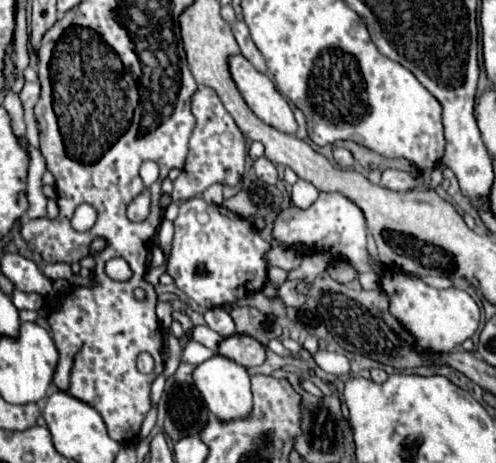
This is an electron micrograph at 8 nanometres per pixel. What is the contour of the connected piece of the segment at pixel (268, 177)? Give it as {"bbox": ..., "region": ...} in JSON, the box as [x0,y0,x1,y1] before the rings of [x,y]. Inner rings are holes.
{"bbox":[253,156,277,184],"region":[[[261,156],[259,160],[255,160],[253,170],[255,170],[257,178],[263,180],[263,182],[267,182],[267,184],[275,184],[275,182],[277,182],[277,168],[275,168],[275,164],[269,162],[265,156]]]}

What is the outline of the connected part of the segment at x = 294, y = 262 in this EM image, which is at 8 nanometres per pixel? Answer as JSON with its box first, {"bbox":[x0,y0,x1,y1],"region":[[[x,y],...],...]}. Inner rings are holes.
{"bbox":[267,246,301,270],"region":[[[273,246],[269,252],[267,252],[267,266],[277,266],[277,268],[283,268],[283,270],[291,270],[291,268],[297,268],[301,262],[301,256],[285,246]]]}

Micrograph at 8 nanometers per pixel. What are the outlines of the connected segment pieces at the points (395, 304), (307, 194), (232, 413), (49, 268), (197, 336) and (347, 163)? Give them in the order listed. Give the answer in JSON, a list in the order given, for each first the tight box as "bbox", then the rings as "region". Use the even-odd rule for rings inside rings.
[{"bbox":[381,270,479,354],"region":[[[387,270],[381,286],[391,300],[391,314],[417,338],[417,350],[433,350],[437,354],[455,350],[463,340],[471,338],[479,326],[479,306],[463,290],[435,290],[421,280],[411,280],[399,270]]]},{"bbox":[291,180,319,208],"region":[[[297,180],[297,182],[293,184],[291,200],[293,200],[295,206],[299,206],[299,208],[309,208],[309,206],[317,200],[317,196],[319,196],[319,190],[317,190],[311,182],[307,182],[307,180]]]},{"bbox":[193,354,253,422],"region":[[[215,354],[213,358],[205,360],[203,364],[199,364],[195,368],[193,378],[195,378],[195,386],[199,388],[209,412],[217,420],[231,422],[231,420],[243,420],[243,418],[251,416],[251,410],[253,410],[251,384],[249,384],[249,374],[245,372],[245,368],[241,364]]]},{"bbox":[43,262,73,280],"region":[[[55,262],[55,264],[47,264],[43,268],[43,274],[49,278],[49,280],[57,280],[57,278],[71,278],[73,272],[71,272],[71,266],[65,264],[65,262]]]},{"bbox":[193,326,221,350],"region":[[[195,326],[193,340],[201,342],[203,346],[207,346],[211,350],[217,350],[217,344],[221,342],[221,336],[217,332],[213,332],[209,326]]]},{"bbox":[333,148,355,168],"region":[[[333,148],[333,156],[335,156],[337,164],[343,166],[343,168],[351,168],[353,162],[355,162],[353,156],[351,156],[351,152],[347,152],[345,148]]]}]

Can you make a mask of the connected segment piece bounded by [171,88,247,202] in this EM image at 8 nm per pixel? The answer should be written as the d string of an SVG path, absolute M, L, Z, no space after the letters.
M199 88L197 94L193 96L191 112L197 118L197 126L189 140L187 164L181 170L181 176L173 182L173 192L171 192L173 202L183 202L201 196L215 182L235 186L245 170L245 158L247 158L245 136L237 128L231 114L223 108L219 96L211 88Z

